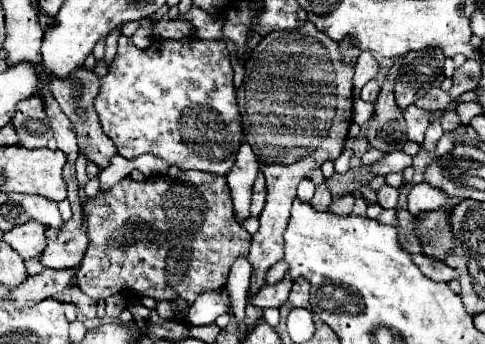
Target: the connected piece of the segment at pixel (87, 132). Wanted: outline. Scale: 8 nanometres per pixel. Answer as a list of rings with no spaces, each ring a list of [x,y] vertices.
[[[82,67],[82,69],[78,69],[78,73],[74,73],[74,77],[68,77],[66,81],[50,81],[50,91],[52,91],[54,99],[58,101],[60,109],[64,111],[64,115],[72,121],[72,127],[78,137],[80,153],[86,155],[100,169],[108,167],[108,161],[116,153],[116,149],[114,149],[114,143],[104,135],[100,121],[98,121],[98,115],[96,115],[96,109],[94,109],[94,99],[100,93],[98,77],[92,71],[86,71]]]

